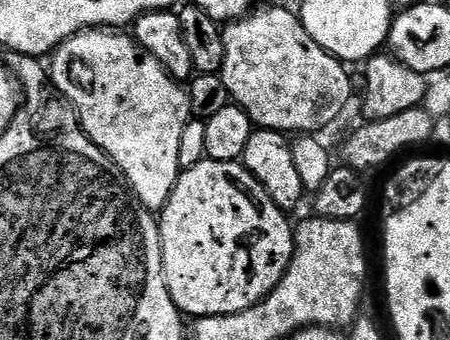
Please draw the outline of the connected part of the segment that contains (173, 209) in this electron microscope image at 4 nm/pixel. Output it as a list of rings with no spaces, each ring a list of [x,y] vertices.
[[[205,158],[196,165],[192,165],[192,169],[182,171],[165,207],[160,212],[160,230],[162,232],[162,272],[166,278],[166,288],[183,316],[235,315],[261,303],[282,280],[284,273],[290,268],[290,262],[294,256],[294,227],[286,219],[289,219],[287,212],[276,206],[272,197],[268,197],[264,185],[260,185],[260,181],[256,181],[256,177],[252,177],[252,173],[248,173],[248,169],[243,167],[241,162],[229,163],[228,161]]]

